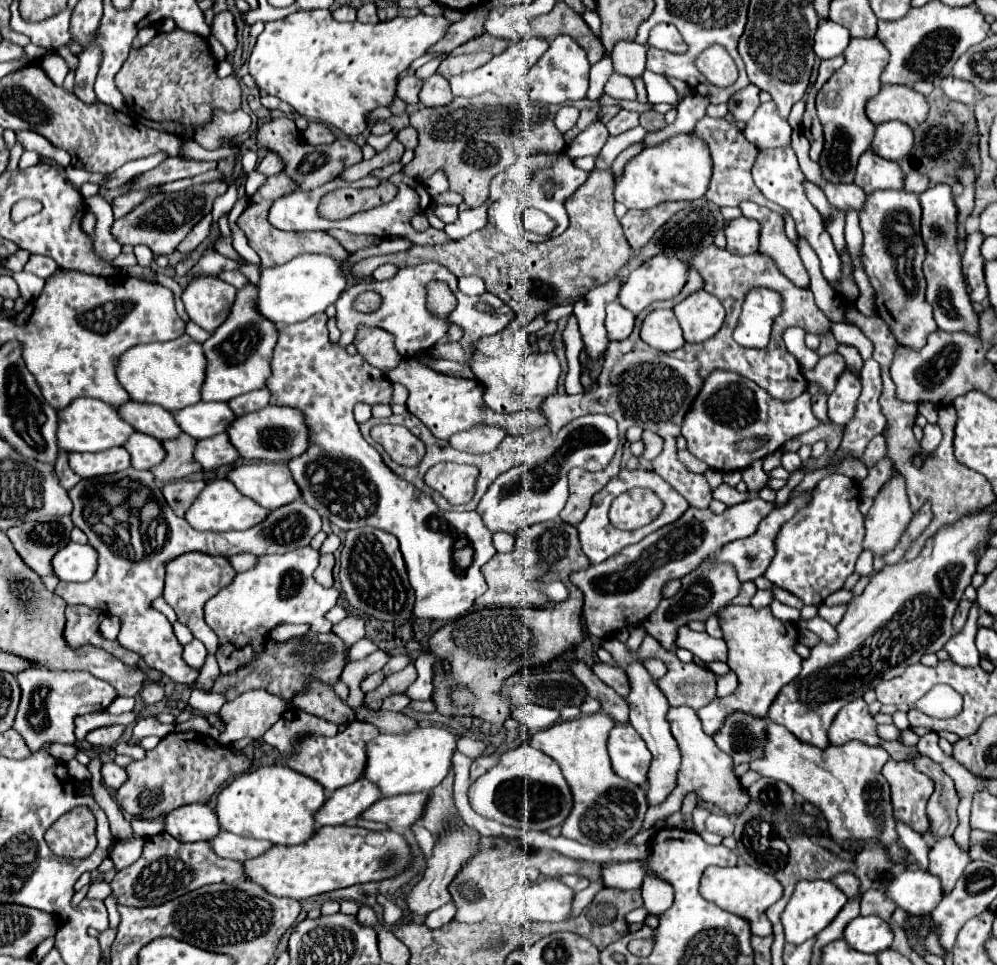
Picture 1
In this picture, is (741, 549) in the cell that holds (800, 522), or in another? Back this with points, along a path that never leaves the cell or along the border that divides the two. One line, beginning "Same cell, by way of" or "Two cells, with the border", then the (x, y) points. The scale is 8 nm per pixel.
Two cells, with the border (764, 575), (770, 562), (773, 560), (773, 555), (775, 555), (774, 543), (782, 524), (792, 518), (802, 506), (809, 502), (809, 493)

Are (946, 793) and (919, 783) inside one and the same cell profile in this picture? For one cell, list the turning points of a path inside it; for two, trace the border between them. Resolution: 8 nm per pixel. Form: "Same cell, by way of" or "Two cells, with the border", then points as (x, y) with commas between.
Two cells, with the border (911, 761), (920, 772), (926, 774), (935, 782), (934, 793), (927, 803), (929, 834)

